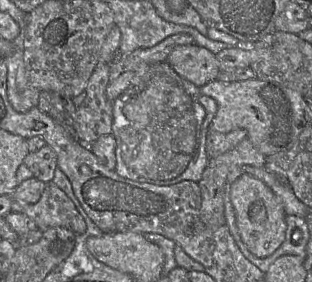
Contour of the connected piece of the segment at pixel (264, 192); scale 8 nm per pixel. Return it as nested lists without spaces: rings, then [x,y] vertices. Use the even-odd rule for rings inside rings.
[[[243,173],[230,186],[230,200],[238,231],[247,249],[258,258],[272,255],[284,242],[287,229],[286,213],[280,198],[264,182]]]

